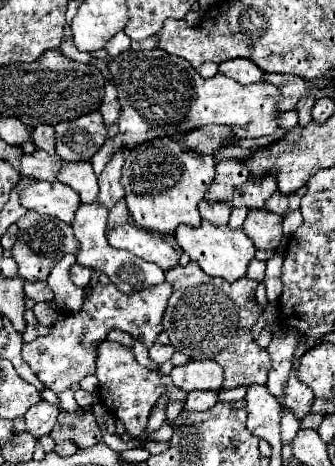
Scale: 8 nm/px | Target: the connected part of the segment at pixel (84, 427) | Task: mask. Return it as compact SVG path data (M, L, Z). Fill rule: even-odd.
M88 409L76 411L76 413L60 411L50 437L56 443L72 441L72 443L76 443L78 449L88 449L88 447L102 441L100 427L98 427L94 415Z

